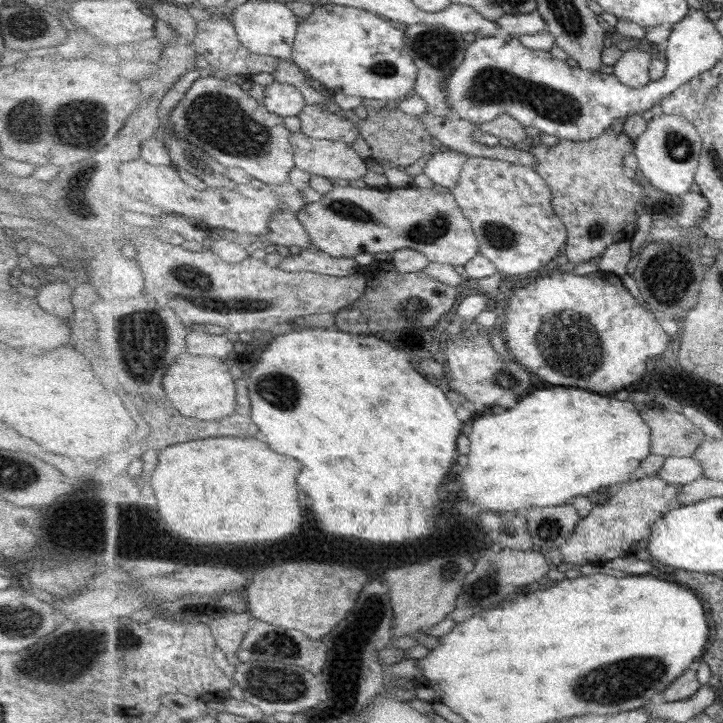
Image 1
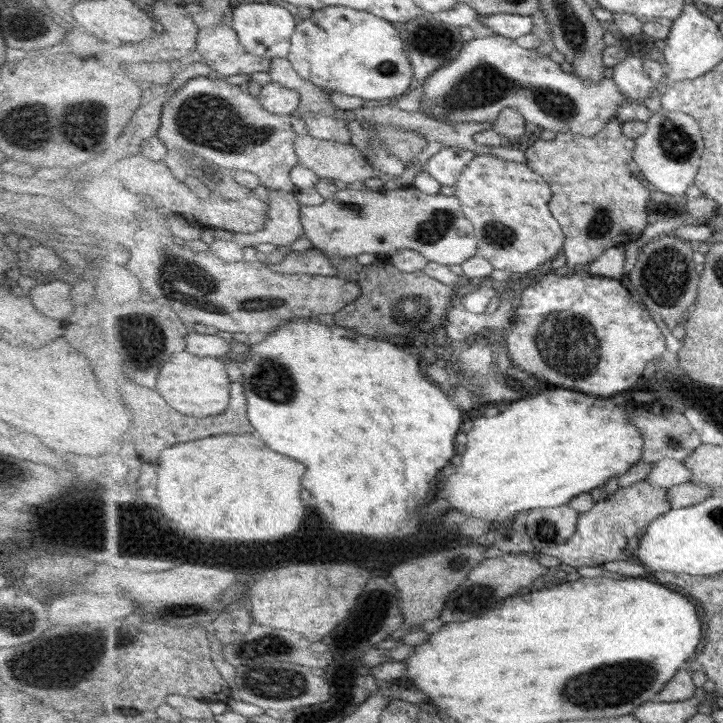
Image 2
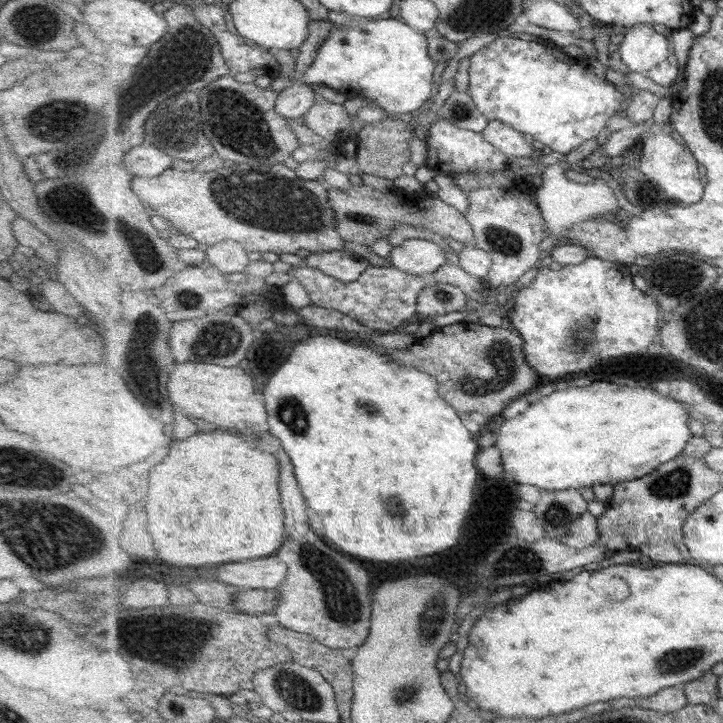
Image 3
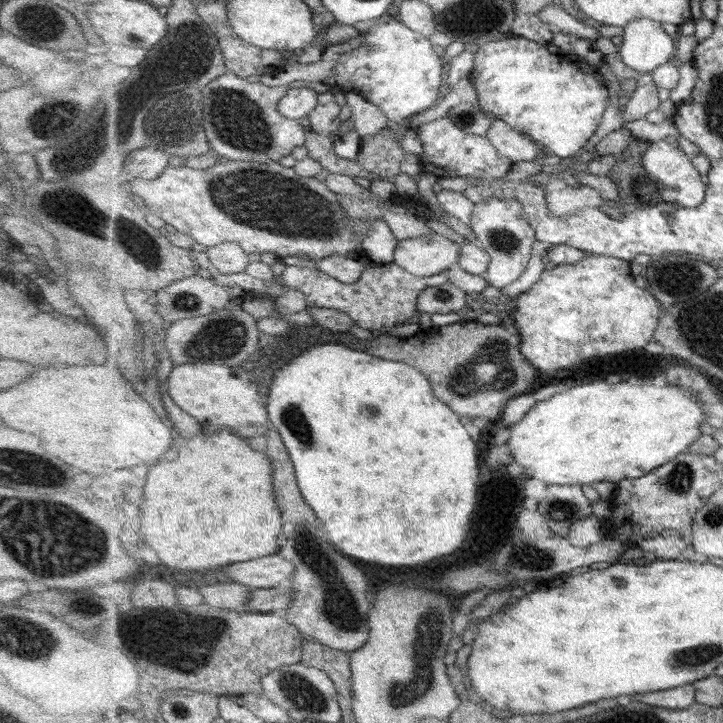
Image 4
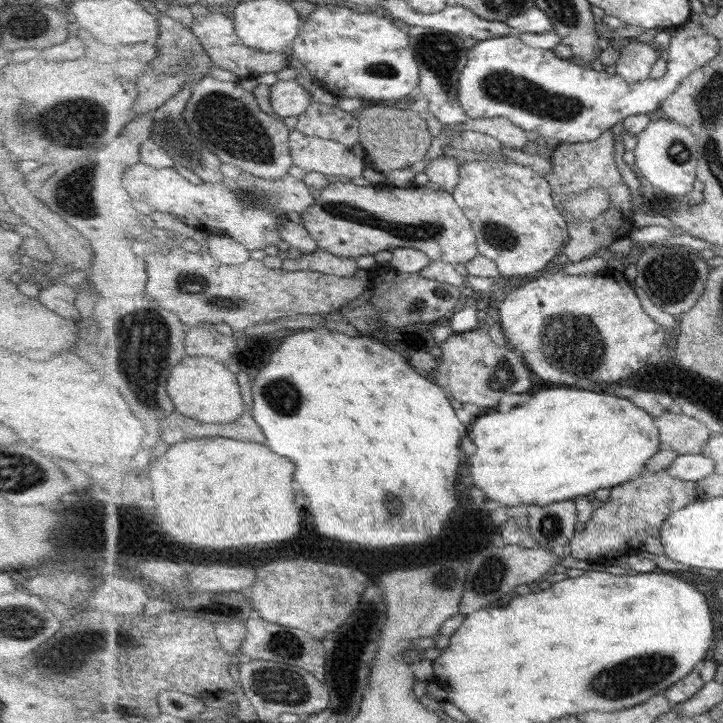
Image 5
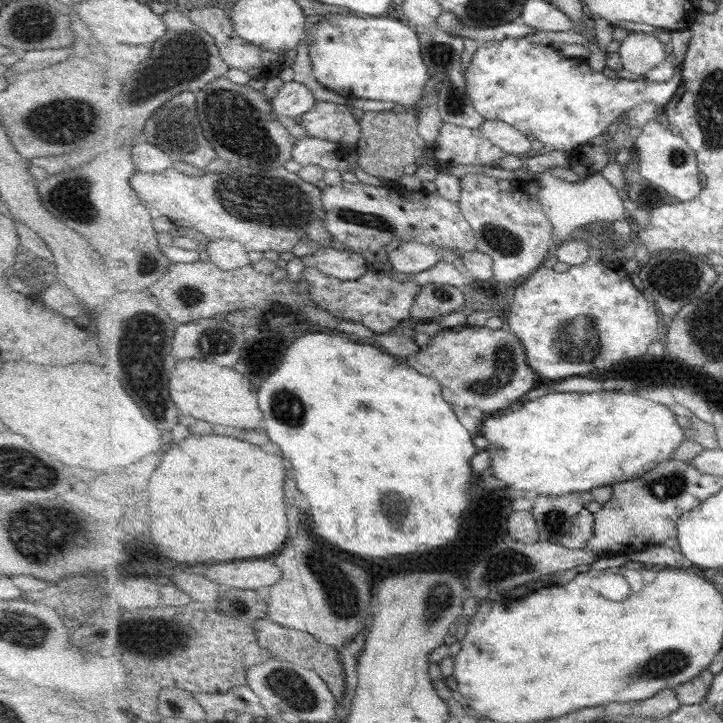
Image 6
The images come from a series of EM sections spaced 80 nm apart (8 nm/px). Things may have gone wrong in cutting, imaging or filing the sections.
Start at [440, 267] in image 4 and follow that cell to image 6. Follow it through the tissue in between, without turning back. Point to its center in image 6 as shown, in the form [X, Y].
[410, 258]

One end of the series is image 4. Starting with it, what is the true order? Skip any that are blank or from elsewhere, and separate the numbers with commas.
4, 3, 6, 5, 1, 2

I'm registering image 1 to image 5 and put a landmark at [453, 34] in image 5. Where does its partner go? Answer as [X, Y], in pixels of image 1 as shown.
[453, 34]

